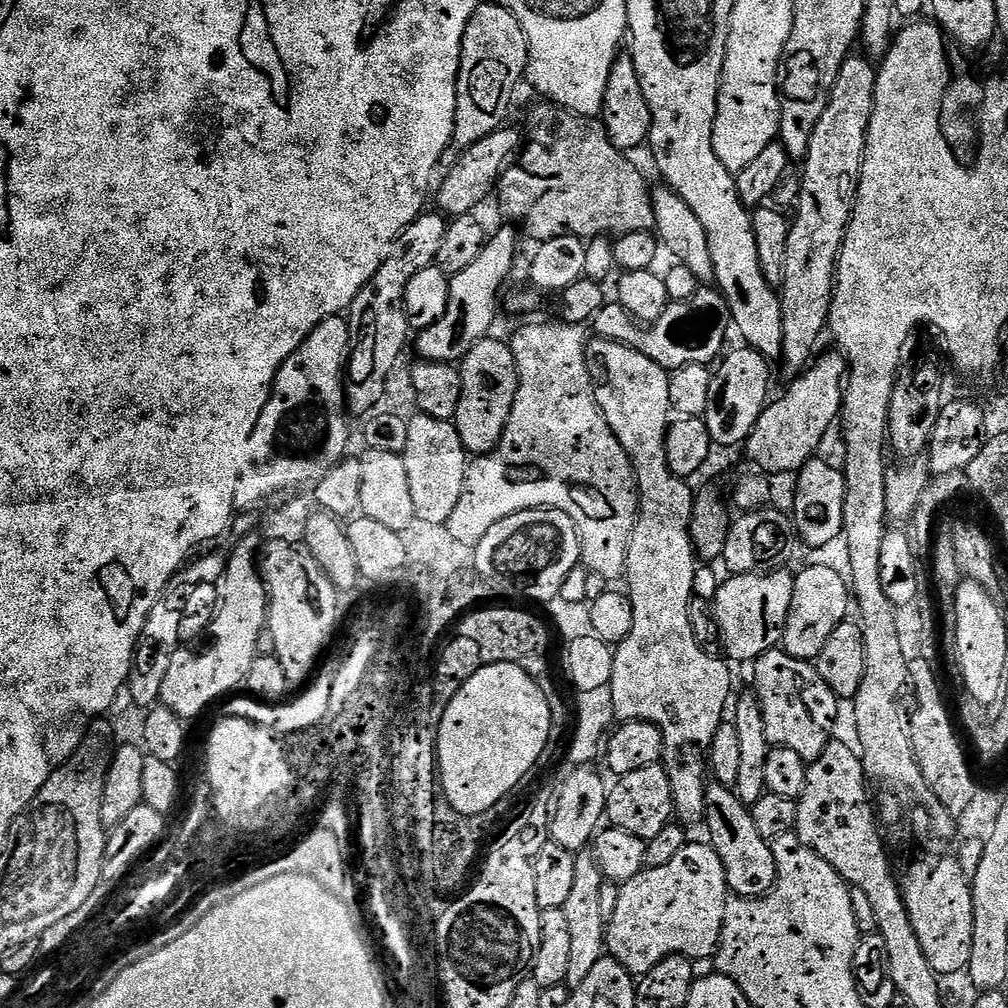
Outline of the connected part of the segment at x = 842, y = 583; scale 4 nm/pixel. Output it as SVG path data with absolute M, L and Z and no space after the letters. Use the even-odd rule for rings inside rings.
M816 564L813 568L804 568L795 573L792 609L789 612L788 625L785 628L782 643L783 651L799 660L814 662L830 642L830 634L849 619L848 600L850 604L850 584L832 568Z

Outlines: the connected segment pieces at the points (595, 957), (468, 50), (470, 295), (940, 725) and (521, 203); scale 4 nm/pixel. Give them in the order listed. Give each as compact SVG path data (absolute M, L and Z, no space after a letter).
M591 851L577 852L575 858L574 887L564 907L566 927L570 930L570 970L566 981L569 989L582 986L590 970L606 954L606 921L601 913L601 891L606 881Z
M482 2L474 10L462 38L460 77L456 83L456 121L452 144L467 150L509 123L508 111L516 87L528 70L528 39L518 18L494 2Z
M515 227L504 228L496 237L484 245L482 254L474 260L473 265L466 266L450 279L450 306L446 314L434 326L423 329L416 340L416 352L419 359L434 364L455 365L463 361L466 354L474 350L477 343L489 339L492 327L496 324L496 315L502 312L500 291L516 264Z
M917 667L917 672L916 669L914 672L915 684L917 680L916 712L914 708L910 716L916 765L920 767L920 773L930 792L932 788L931 795L940 801L941 806L948 811L949 817L955 821L960 814L964 814L966 810L970 810L974 806L976 798L980 796L985 785L972 777L968 756L964 753L959 738L956 737L952 716L948 713L947 706L944 705L944 696L940 693L940 688L936 685L931 670L922 667Z
M541 103L541 108L536 108L532 112L532 141L527 141L526 147L522 152L522 160L524 156L524 168L532 176L527 176L524 172L505 171L500 177L498 185L498 196L500 192L500 208L515 222L528 236L533 236L536 242L545 240L553 240L555 236L579 236L585 242L591 242L597 238L619 238L622 236L631 236L634 232L646 232L655 229L656 215L652 212L652 192L648 184L644 181L644 176L631 164L629 157L621 152L619 148L614 146L614 142L608 136L608 130L603 123L596 118L585 118L577 116L575 112L565 112L563 108L557 108L551 103Z

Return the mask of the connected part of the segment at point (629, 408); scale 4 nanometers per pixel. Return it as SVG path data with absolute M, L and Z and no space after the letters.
M599 338L593 339L590 344L590 367L592 384L596 387L596 401L606 422L612 427L614 438L618 438L622 450L632 461L636 487L640 493L640 515L632 531L626 569L626 595L634 606L634 630L630 630L630 634L615 649L616 661L611 683L615 719L620 722L643 720L646 724L658 726L664 735L662 763L674 790L675 811L679 823L689 826L705 819L706 790L710 783L709 751L720 725L725 723L724 711L727 708L729 711L733 699L732 672L722 661L704 652L703 646L696 641L698 632L694 627L694 614L692 618L698 567L696 547L692 545L694 491L688 485L691 483L673 470L668 457L668 416L673 415L670 373L637 348Z

